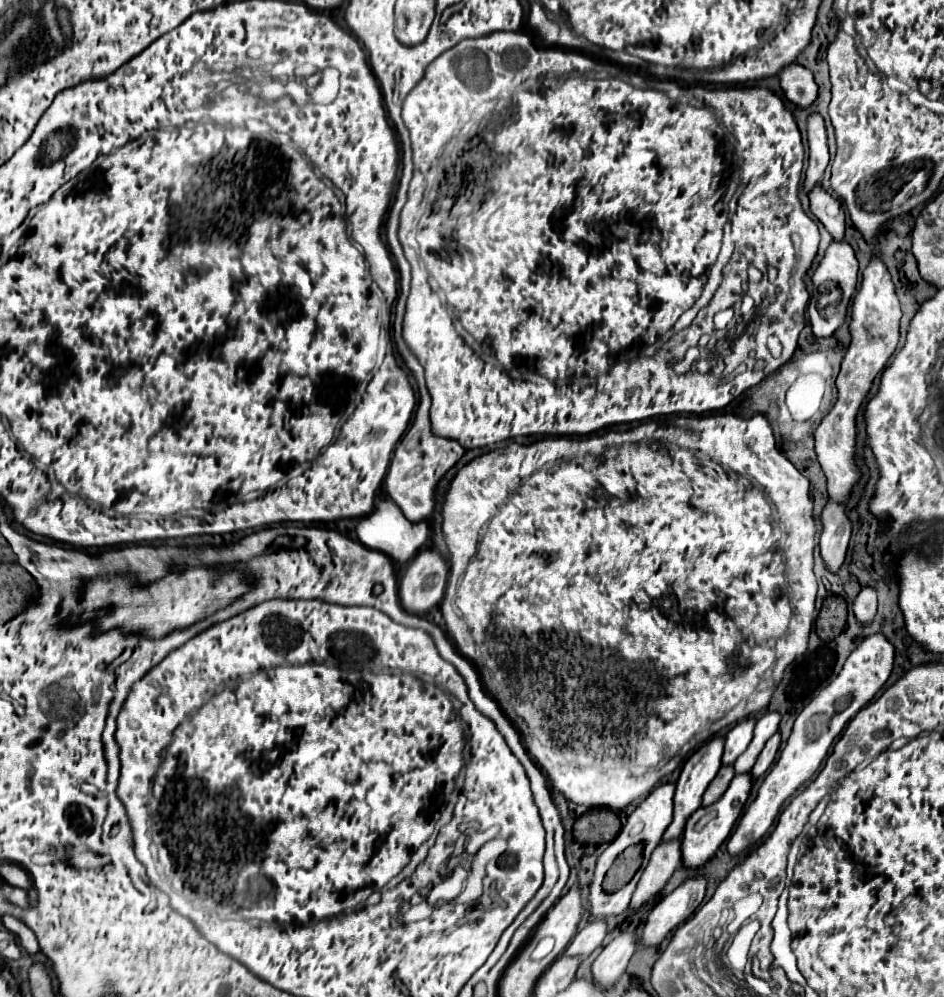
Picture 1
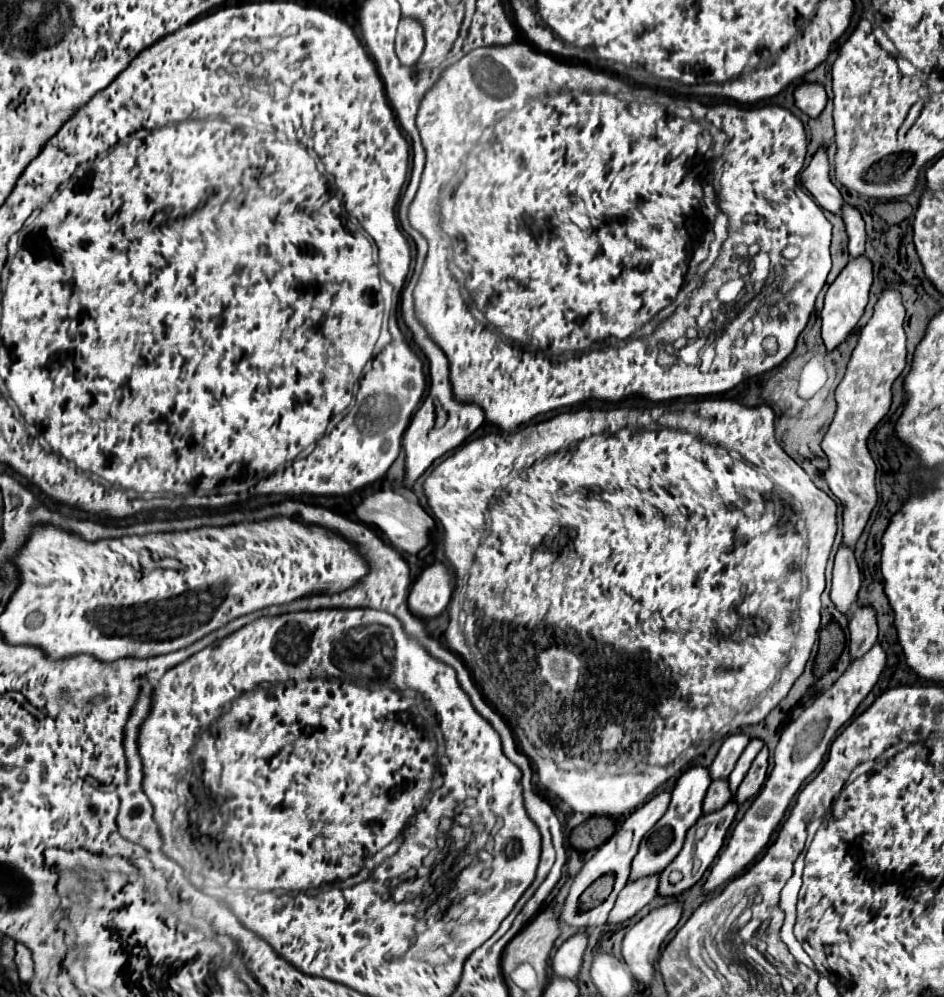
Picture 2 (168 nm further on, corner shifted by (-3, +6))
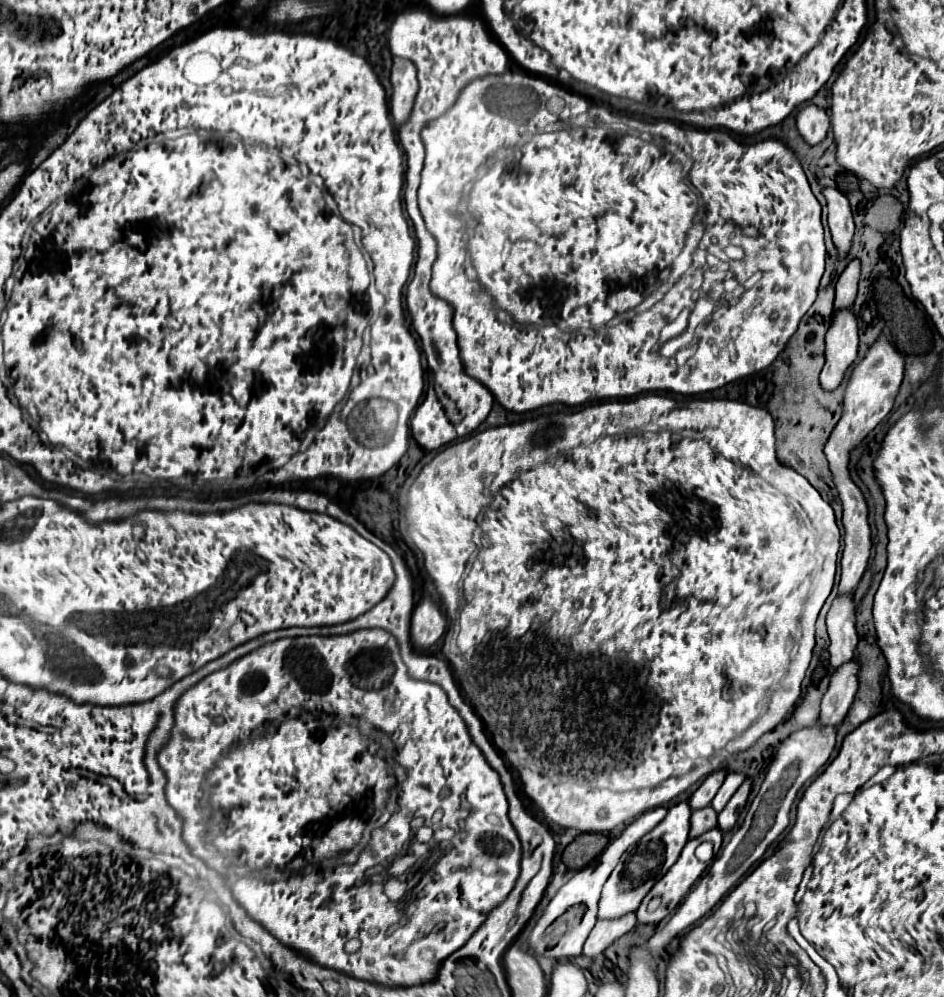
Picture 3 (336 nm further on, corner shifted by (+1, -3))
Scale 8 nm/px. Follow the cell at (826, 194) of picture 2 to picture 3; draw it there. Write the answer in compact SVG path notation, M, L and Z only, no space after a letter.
M822 188L822 196L826 198L828 206L828 226L832 232L832 240L838 248L838 254L846 256L854 234L854 222L848 198L836 188Z

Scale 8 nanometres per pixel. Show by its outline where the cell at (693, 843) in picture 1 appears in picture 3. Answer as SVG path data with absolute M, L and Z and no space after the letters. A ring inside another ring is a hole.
M716 826L708 832L704 832L702 836L688 840L688 844L684 846L678 862L658 880L658 886L654 886L654 890L648 892L648 896L642 900L640 908L636 910L636 916L638 916L640 924L658 924L662 918L666 918L680 904L680 900L688 894L692 884L704 874L704 870L708 868L708 862L700 862L694 856L694 850L704 840L714 842L714 846L718 850L718 846L722 844L722 830ZM656 894L662 896L662 904L654 912L648 912L648 902Z

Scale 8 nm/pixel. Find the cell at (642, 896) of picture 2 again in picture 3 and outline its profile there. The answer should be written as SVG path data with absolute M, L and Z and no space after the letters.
M636 912L624 914L620 918L612 918L612 920L598 920L584 944L584 954L592 956L592 958L602 954L614 940L618 940L620 936L630 932L636 926L636 922L638 922Z

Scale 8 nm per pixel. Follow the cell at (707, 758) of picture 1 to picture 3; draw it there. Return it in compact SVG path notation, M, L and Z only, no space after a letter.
M688 800L674 804L666 818L654 828L650 830L638 844L630 846L630 850L626 850L618 862L618 866L614 868L614 872L610 874L604 890L602 890L602 902L600 902L600 910L598 910L598 918L618 918L620 914L628 914L634 912L640 902L644 900L644 896L652 890L652 886L668 872L668 868L678 860L684 844L688 842L688 834L690 834L690 804Z

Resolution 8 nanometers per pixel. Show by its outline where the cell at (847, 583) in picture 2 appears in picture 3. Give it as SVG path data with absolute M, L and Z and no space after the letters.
M840 594L834 598L826 626L830 634L830 668L838 668L840 664L854 658L854 650L858 644L856 636L856 614L854 614L854 600L850 594Z

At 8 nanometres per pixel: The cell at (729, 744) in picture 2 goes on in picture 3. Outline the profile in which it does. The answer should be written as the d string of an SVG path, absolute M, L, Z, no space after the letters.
M716 770L716 772L712 772L710 776L706 776L706 780L704 780L704 782L698 786L698 790L690 796L690 806L692 806L692 810L698 810L698 808L708 806L708 804L712 802L712 798L714 798L716 792L718 792L718 788L722 786L726 774L728 774L728 770Z

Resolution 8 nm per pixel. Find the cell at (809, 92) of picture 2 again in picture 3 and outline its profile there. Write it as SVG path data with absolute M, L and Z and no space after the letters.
M808 104L798 112L796 126L798 126L798 132L804 136L804 140L814 146L824 140L828 128L830 128L830 118L822 108Z

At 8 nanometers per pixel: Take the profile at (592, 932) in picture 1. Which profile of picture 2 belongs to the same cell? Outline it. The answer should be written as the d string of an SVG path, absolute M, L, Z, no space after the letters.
M576 933L574 937L570 937L552 957L552 969L556 971L554 975L576 981L580 967L582 967L586 945L588 945L588 937L584 933Z

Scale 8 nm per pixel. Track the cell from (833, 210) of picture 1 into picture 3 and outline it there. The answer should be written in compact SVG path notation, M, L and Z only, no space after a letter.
M852 258L846 266L846 270L840 274L836 282L836 300L834 308L852 308L856 292L858 292L858 278L860 278L860 260Z

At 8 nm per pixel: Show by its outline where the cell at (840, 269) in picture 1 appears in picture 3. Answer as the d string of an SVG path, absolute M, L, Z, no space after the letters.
M834 310L826 330L826 364L820 372L820 384L836 390L844 372L858 356L858 318L854 310Z

